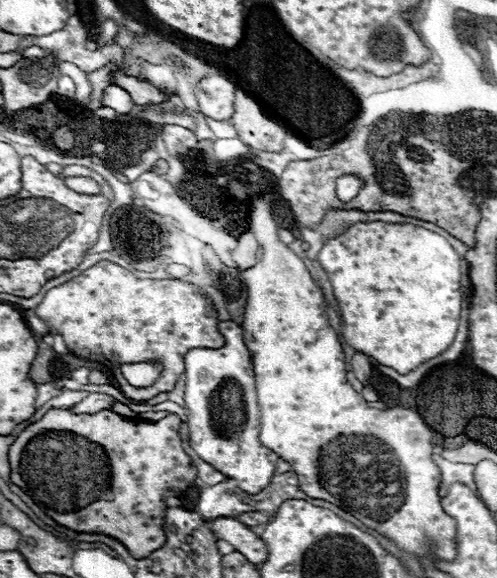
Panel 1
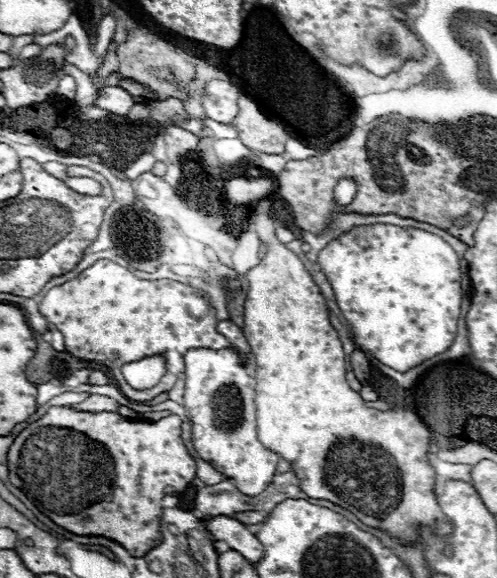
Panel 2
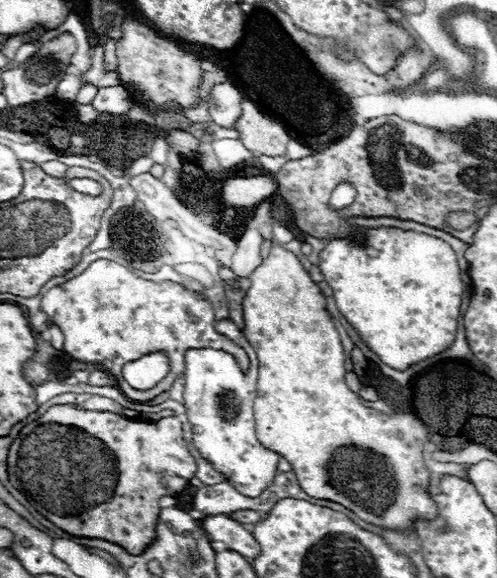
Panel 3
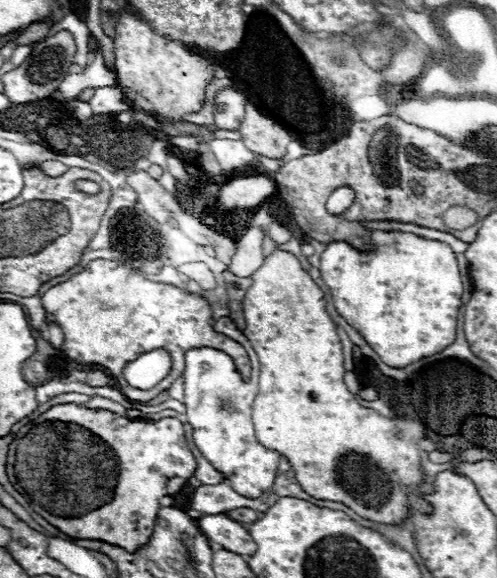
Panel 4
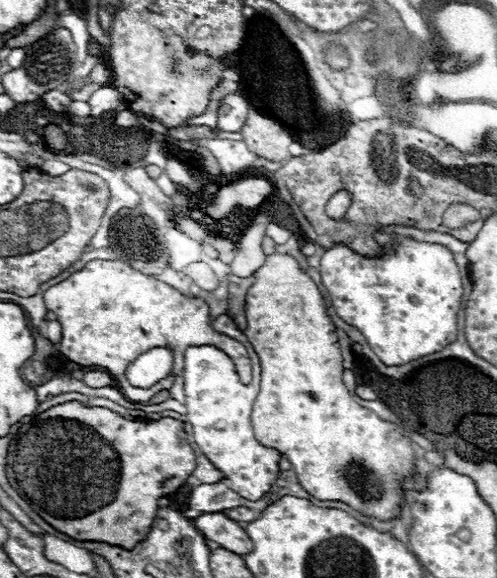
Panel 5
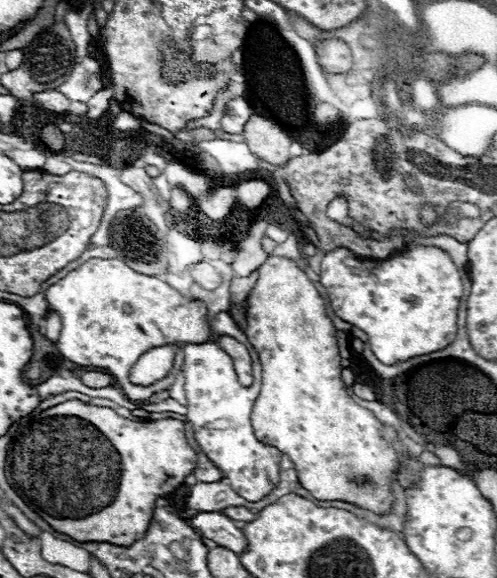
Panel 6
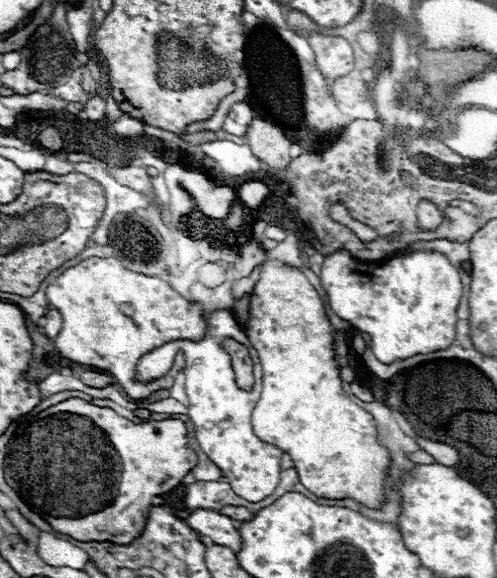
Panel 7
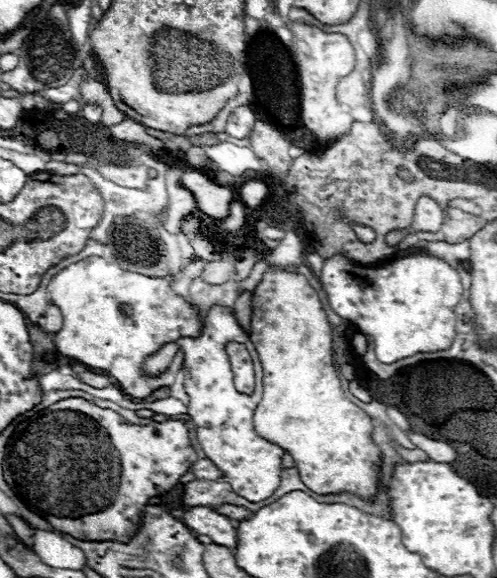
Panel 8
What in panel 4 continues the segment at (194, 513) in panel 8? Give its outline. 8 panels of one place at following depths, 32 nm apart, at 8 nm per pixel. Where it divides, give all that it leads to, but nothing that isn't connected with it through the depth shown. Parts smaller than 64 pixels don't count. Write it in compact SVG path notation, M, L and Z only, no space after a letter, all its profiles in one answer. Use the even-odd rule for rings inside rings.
M206 514L196 522L208 540L222 544L226 550L242 556L256 552L256 544L252 542L248 530L242 528L236 520L230 520L226 514Z

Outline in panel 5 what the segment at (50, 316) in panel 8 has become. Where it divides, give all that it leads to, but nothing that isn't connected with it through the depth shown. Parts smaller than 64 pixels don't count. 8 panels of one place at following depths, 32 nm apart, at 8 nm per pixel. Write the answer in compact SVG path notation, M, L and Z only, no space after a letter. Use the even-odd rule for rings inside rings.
M56 318L46 320L46 338L48 338L54 346L58 346L58 342L60 342L60 338L62 338L62 330L60 330L60 322L58 322Z

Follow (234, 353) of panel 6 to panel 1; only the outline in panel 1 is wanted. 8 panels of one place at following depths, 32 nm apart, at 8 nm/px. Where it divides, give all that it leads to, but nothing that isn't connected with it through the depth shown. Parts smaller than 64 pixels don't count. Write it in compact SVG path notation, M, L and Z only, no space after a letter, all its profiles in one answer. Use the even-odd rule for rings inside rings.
M102 260L102 262L94 264L92 268L84 270L80 276L48 290L44 300L38 304L36 314L52 330L56 330L64 336L64 342L74 356L86 358L92 362L100 362L106 368L110 368L120 390L130 400L150 400L160 392L170 392L174 388L176 380L180 378L180 374L184 372L184 354L188 350L222 348L226 344L224 336L218 332L216 310L208 304L208 300L200 294L200 290L196 286L192 286L188 282L180 282L180 280L140 280L140 278L134 278L134 274L128 272L126 268L122 268L114 262L108 262L108 260ZM154 358L158 358L164 366L160 380L150 388L128 386L128 382L124 380L124 376L120 372L120 366L128 364L128 362L154 360Z

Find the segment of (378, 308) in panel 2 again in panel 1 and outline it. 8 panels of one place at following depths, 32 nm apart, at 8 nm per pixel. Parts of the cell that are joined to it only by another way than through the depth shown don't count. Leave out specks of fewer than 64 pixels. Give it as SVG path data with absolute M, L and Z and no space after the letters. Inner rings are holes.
M370 222L354 224L338 238L324 244L318 262L328 274L340 306L344 338L356 350L400 374L414 370L428 358L442 354L454 340L460 318L460 256L438 234L412 226Z

